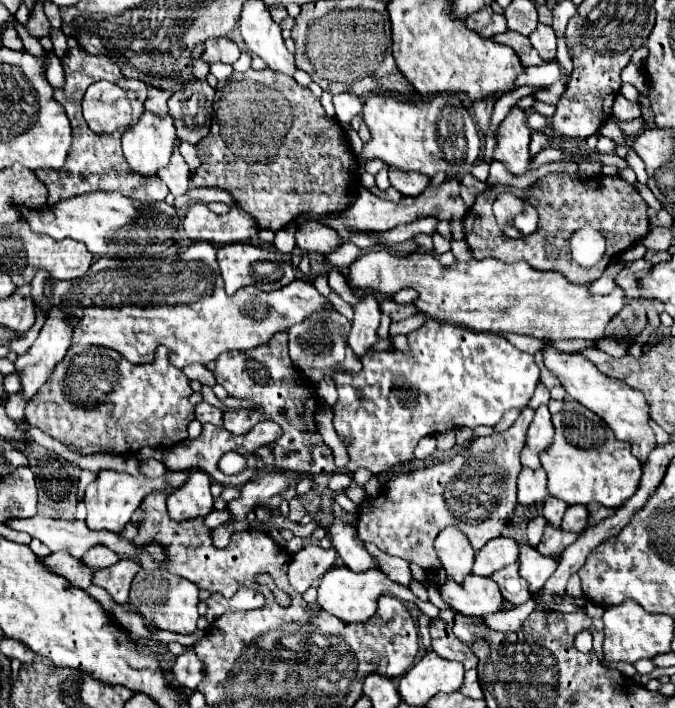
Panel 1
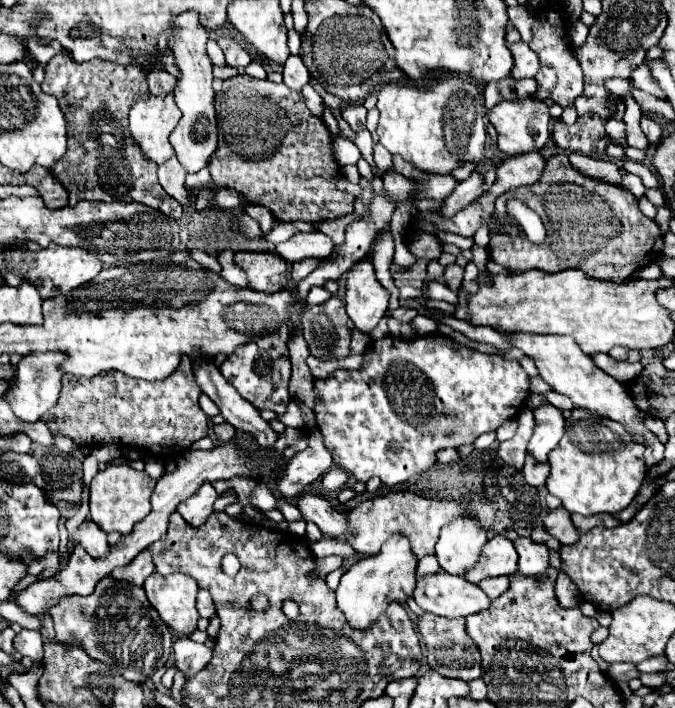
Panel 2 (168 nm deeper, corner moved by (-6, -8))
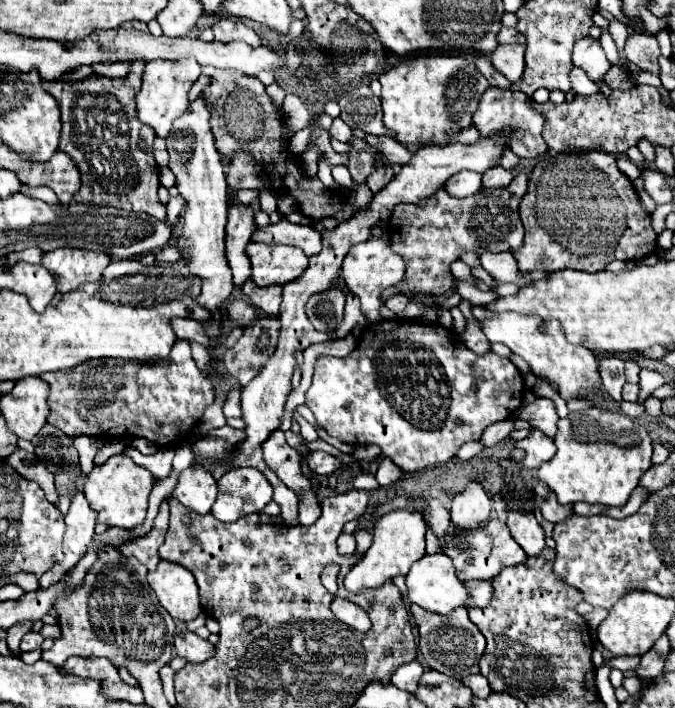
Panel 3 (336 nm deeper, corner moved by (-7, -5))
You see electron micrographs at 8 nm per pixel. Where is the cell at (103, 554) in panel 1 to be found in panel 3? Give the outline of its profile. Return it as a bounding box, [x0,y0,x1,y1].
[40,493,96,587]

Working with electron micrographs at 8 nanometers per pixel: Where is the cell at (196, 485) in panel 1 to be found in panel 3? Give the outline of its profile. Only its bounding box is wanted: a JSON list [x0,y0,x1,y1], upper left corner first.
[172,465,216,515]

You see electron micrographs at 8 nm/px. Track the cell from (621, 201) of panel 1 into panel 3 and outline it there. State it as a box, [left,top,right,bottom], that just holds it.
[514,151,656,273]

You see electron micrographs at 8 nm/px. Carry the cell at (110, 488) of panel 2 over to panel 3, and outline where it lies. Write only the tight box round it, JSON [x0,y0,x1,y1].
[84,455,154,529]

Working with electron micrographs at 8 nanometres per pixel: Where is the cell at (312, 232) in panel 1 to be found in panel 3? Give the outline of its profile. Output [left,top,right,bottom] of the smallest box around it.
[252,219,320,257]

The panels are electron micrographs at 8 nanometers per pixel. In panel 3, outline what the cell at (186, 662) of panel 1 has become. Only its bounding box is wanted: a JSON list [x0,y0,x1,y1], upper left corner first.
[174,631,216,663]

